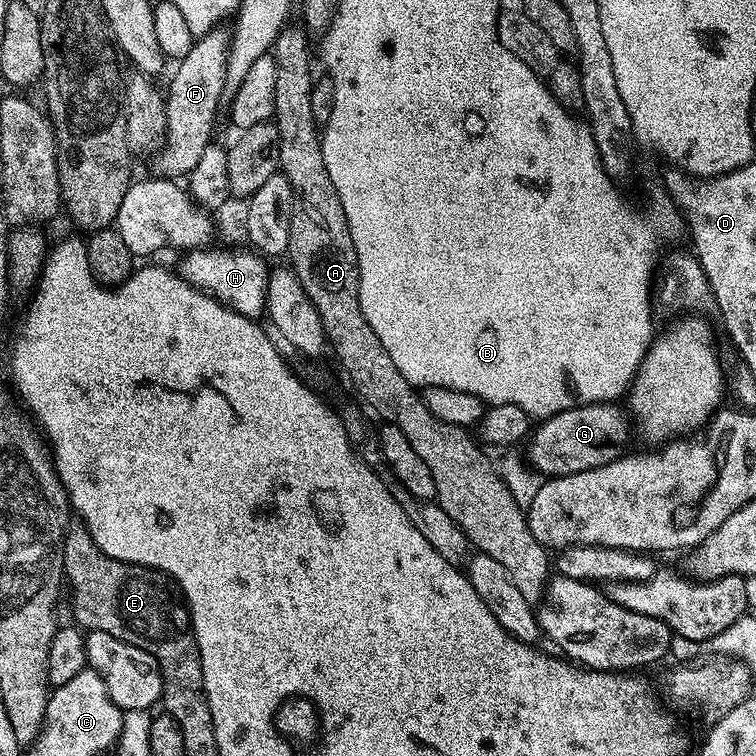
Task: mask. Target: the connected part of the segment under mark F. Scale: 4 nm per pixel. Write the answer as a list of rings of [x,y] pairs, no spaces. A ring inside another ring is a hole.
[[[227,27],[211,28],[206,35],[193,43],[190,54],[176,65],[169,88],[166,88],[166,134],[162,147],[155,153],[155,170],[164,178],[187,177],[198,166],[202,150],[213,143],[212,127],[216,124],[216,111],[220,99],[226,96],[226,66],[228,51],[232,45],[232,33]]]

